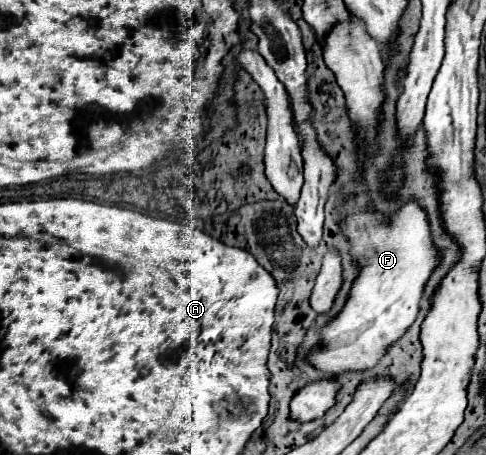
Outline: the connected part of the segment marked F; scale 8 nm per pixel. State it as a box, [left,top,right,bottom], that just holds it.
[307,178,443,374]

